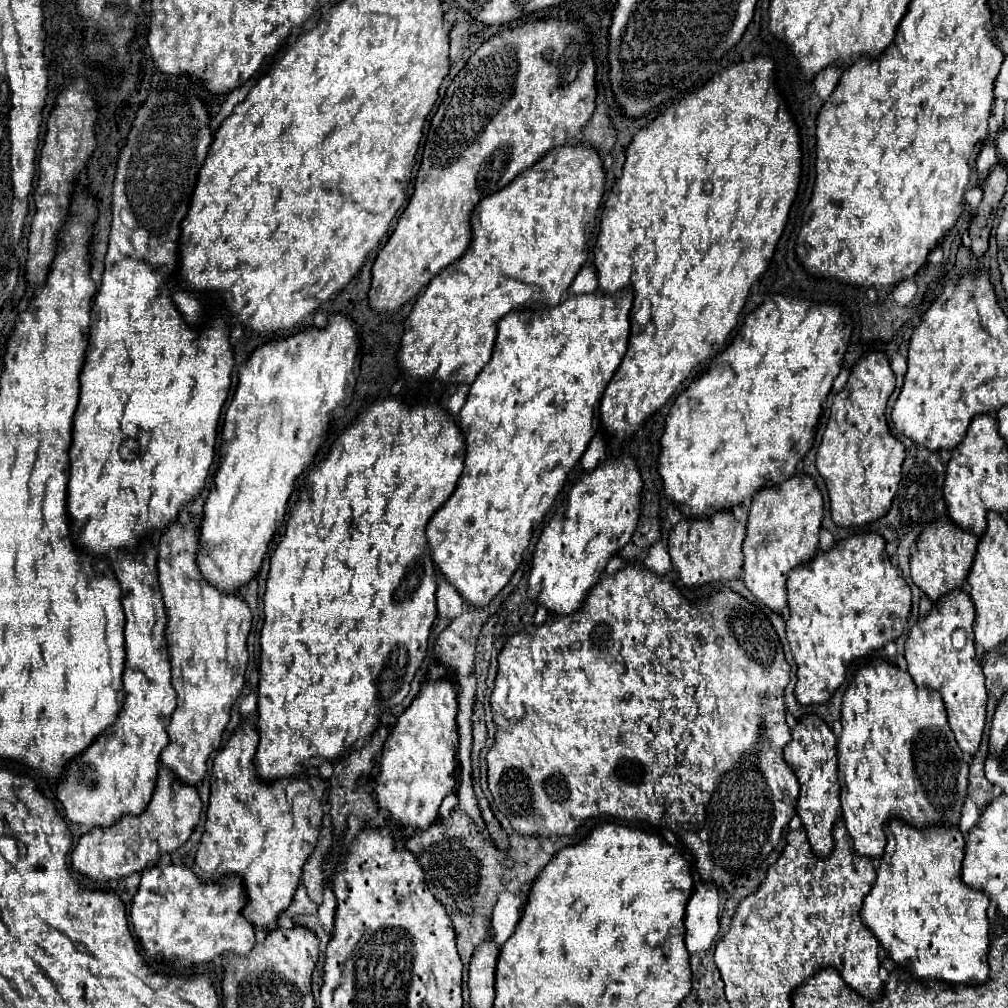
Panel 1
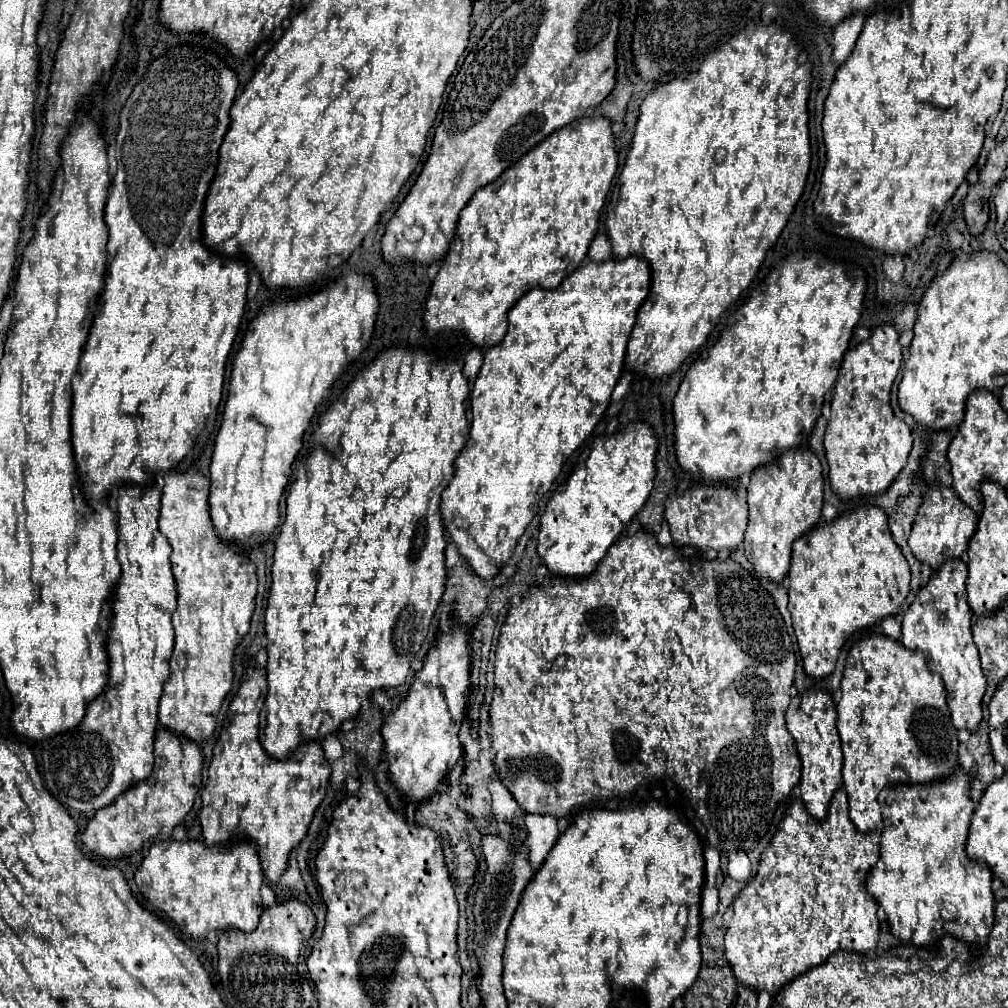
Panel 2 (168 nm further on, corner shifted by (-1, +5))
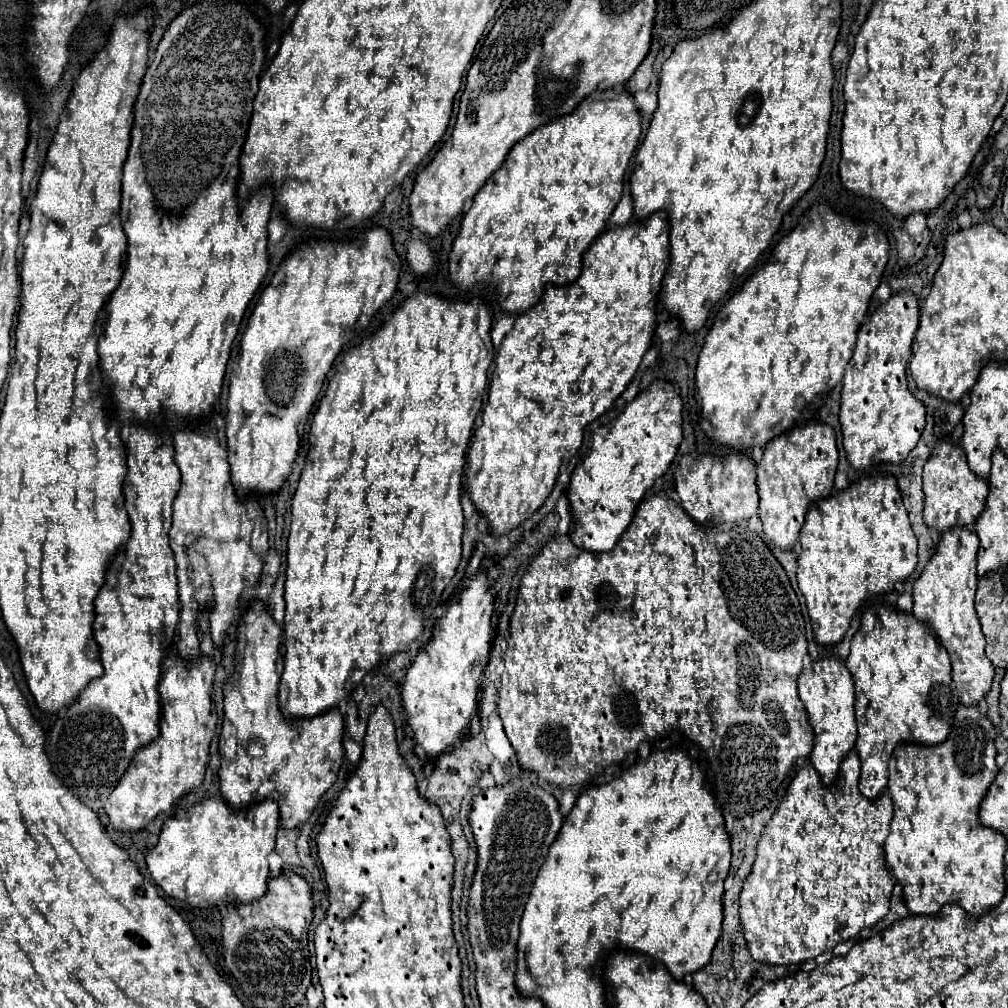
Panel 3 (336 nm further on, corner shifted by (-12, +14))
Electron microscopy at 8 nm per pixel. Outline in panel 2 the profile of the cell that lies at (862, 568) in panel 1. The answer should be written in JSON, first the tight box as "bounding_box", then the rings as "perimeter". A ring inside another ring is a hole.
{"bounding_box":[789,507,911,677],"perimeter":[[[857,507],[857,509],[851,509],[849,513],[845,515],[839,515],[835,517],[833,521],[825,523],[825,521],[819,521],[811,531],[807,531],[803,537],[799,537],[795,543],[793,543],[793,557],[791,557],[791,569],[789,569],[789,613],[793,617],[793,629],[795,629],[795,635],[797,635],[797,643],[799,643],[799,651],[801,651],[801,657],[803,657],[803,667],[805,667],[805,673],[809,677],[825,677],[829,675],[833,669],[835,669],[835,663],[837,663],[837,657],[839,657],[839,651],[841,647],[845,645],[847,637],[851,637],[855,631],[863,629],[863,627],[871,627],[875,623],[881,623],[885,617],[889,615],[895,615],[897,609],[901,607],[901,603],[905,601],[907,593],[909,593],[909,579],[911,579],[911,573],[909,573],[909,563],[907,559],[903,557],[899,545],[893,541],[893,535],[889,531],[889,521],[887,521],[887,513],[879,507]]]}

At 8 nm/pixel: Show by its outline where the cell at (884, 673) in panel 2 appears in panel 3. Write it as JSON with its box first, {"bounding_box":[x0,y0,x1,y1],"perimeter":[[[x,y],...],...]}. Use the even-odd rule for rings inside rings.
{"bounding_box":[846,602,960,800],"perimeter":[[[872,602],[864,608],[862,626],[856,632],[850,656],[846,666],[854,678],[856,686],[856,724],[858,740],[856,754],[860,758],[860,792],[868,800],[876,800],[888,784],[888,760],[898,744],[918,744],[918,746],[936,746],[946,742],[950,726],[960,704],[958,690],[952,682],[952,666],[946,648],[938,644],[936,636],[922,626],[912,614],[900,614],[896,608],[890,608],[880,602]]]}

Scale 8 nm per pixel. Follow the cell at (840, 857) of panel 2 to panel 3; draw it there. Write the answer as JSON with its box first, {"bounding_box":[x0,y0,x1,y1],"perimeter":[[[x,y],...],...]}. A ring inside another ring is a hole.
{"bounding_box":[740,750,894,966],"perimeter":[[[852,750],[848,754],[848,758],[844,758],[842,766],[840,766],[840,776],[836,778],[836,782],[832,786],[824,786],[822,780],[818,778],[818,772],[808,764],[804,768],[798,768],[796,776],[792,778],[788,792],[780,804],[780,808],[776,810],[776,814],[772,816],[772,820],[764,826],[762,838],[758,842],[758,856],[756,862],[752,866],[750,876],[744,880],[744,888],[740,894],[740,924],[744,928],[744,938],[748,944],[748,950],[752,954],[752,958],[756,962],[762,964],[772,964],[772,966],[790,966],[790,964],[802,964],[810,958],[816,958],[824,952],[832,952],[838,944],[848,942],[848,940],[858,940],[860,932],[864,928],[874,926],[878,920],[882,920],[888,910],[890,910],[890,896],[892,896],[892,888],[894,888],[894,878],[890,876],[890,872],[886,870],[884,864],[884,840],[890,832],[890,820],[892,820],[892,800],[890,796],[884,792],[880,798],[876,800],[866,800],[860,790],[858,790],[858,776],[860,776],[860,760],[856,756],[856,752]]]}

